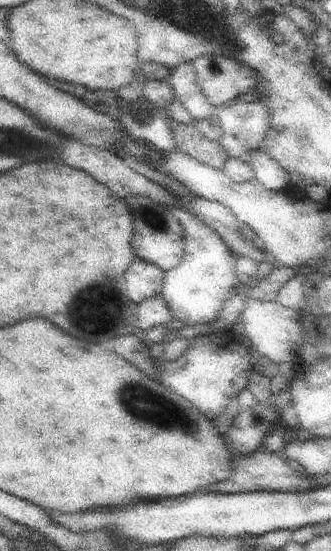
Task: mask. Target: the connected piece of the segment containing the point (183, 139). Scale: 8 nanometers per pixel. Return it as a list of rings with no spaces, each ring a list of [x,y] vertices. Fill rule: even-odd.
[[[174,120],[174,141],[179,150],[219,171],[226,166],[230,155],[220,142],[213,141],[198,128],[197,123],[178,123]]]

